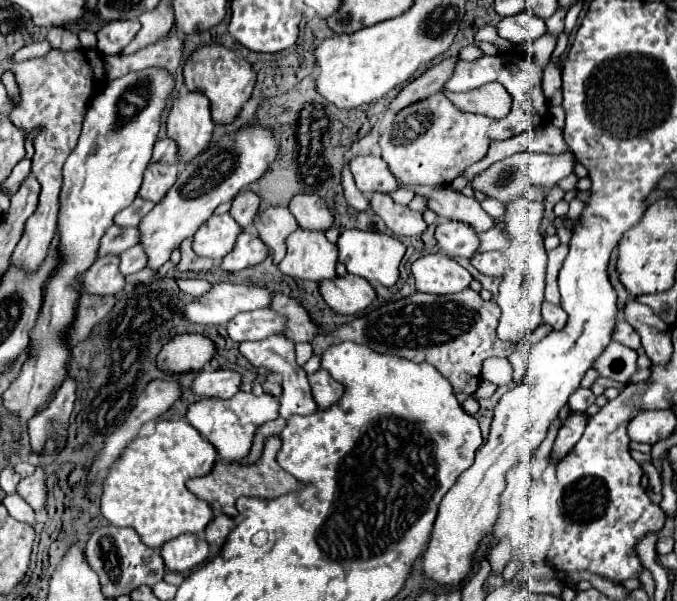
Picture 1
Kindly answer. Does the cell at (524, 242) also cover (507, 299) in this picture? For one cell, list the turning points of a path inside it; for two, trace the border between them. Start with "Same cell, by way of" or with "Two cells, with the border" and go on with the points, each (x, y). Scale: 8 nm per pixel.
Same cell, by way of (517, 271)

